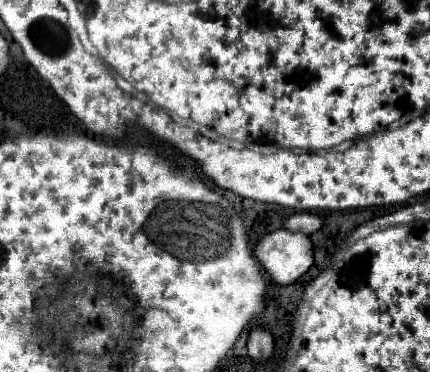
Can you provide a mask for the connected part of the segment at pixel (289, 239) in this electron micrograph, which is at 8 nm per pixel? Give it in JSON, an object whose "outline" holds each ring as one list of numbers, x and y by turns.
{"outline":[[283,228,261,236,255,242,253,254,277,284,293,284,313,264,313,244,309,236]]}

